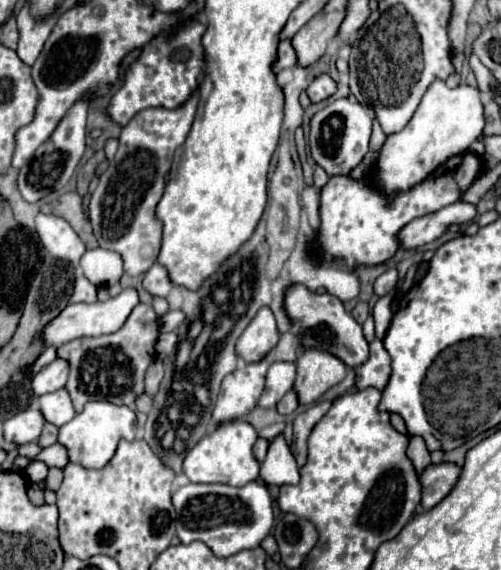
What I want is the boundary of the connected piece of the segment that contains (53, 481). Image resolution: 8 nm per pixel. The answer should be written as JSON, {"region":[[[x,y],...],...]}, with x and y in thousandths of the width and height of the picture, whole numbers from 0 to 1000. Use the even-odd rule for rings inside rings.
{"region":[[[104,821],[96,828],[96,839],[92,839],[88,853],[92,853],[92,860],[108,860],[112,863],[120,856],[120,846],[124,846],[124,828],[116,821]]]}

